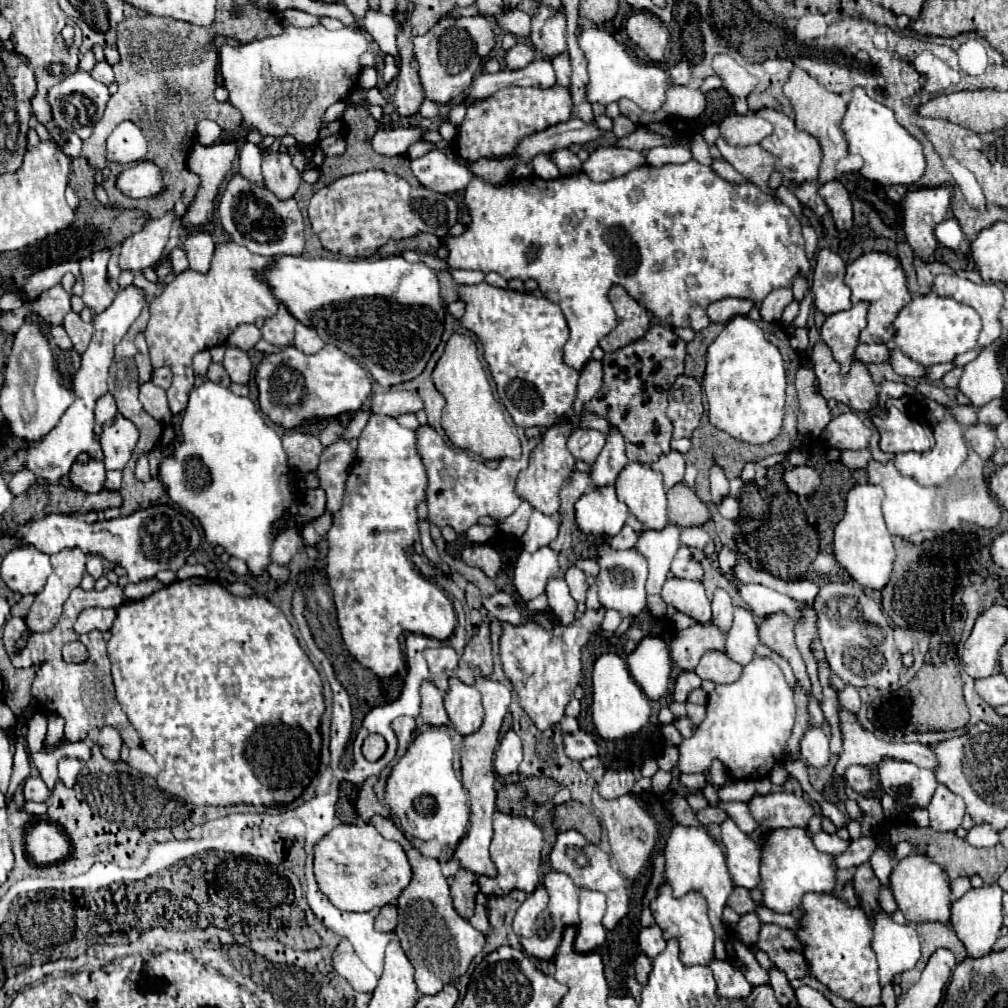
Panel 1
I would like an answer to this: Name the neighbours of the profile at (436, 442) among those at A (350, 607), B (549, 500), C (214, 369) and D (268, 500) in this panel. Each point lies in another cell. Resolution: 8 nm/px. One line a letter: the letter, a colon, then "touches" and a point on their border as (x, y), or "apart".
A: touches (422, 464)
B: touches (524, 469)
C: apart
D: apart

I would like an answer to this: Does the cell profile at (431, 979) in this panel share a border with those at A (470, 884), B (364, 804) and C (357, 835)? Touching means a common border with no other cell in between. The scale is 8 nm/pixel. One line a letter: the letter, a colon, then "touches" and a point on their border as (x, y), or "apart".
A: touches (453, 904)
B: touches (379, 814)
C: touches (402, 850)

